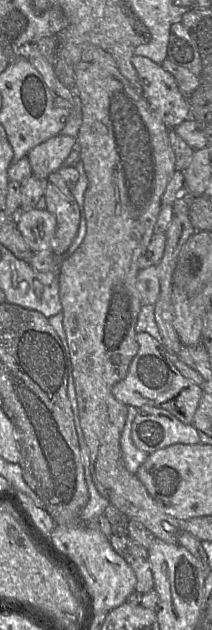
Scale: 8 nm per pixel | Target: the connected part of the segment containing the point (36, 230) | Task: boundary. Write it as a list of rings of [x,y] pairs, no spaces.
[[[36,208],[19,212],[16,222],[20,233],[33,252],[52,250],[55,232],[56,218],[45,210]]]

